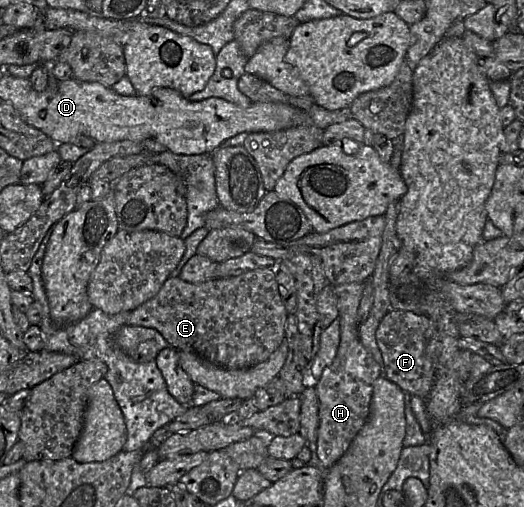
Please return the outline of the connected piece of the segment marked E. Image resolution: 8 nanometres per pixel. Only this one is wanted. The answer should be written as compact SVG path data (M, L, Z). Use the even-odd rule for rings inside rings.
M260 268L241 275L188 283L169 277L159 292L131 312L126 325L158 331L169 347L187 351L229 370L245 369L266 361L285 339L288 312L282 302L274 268Z

